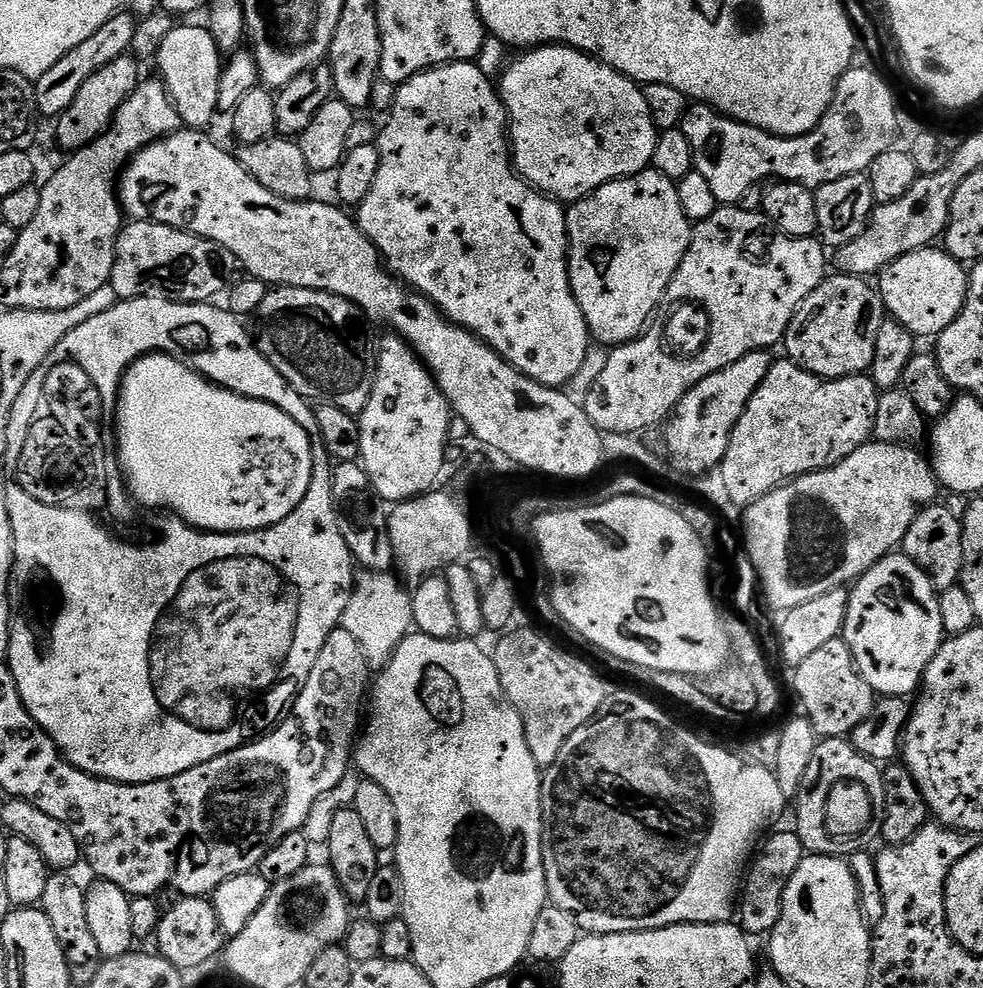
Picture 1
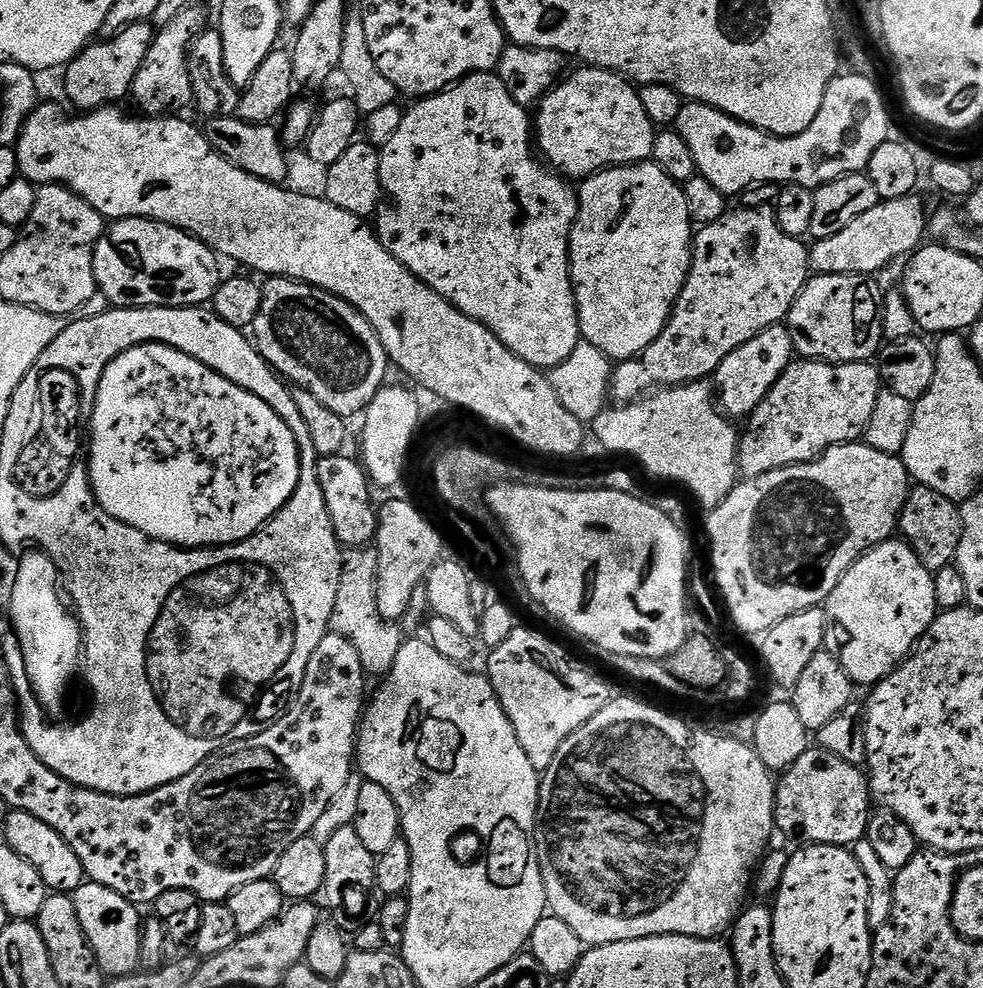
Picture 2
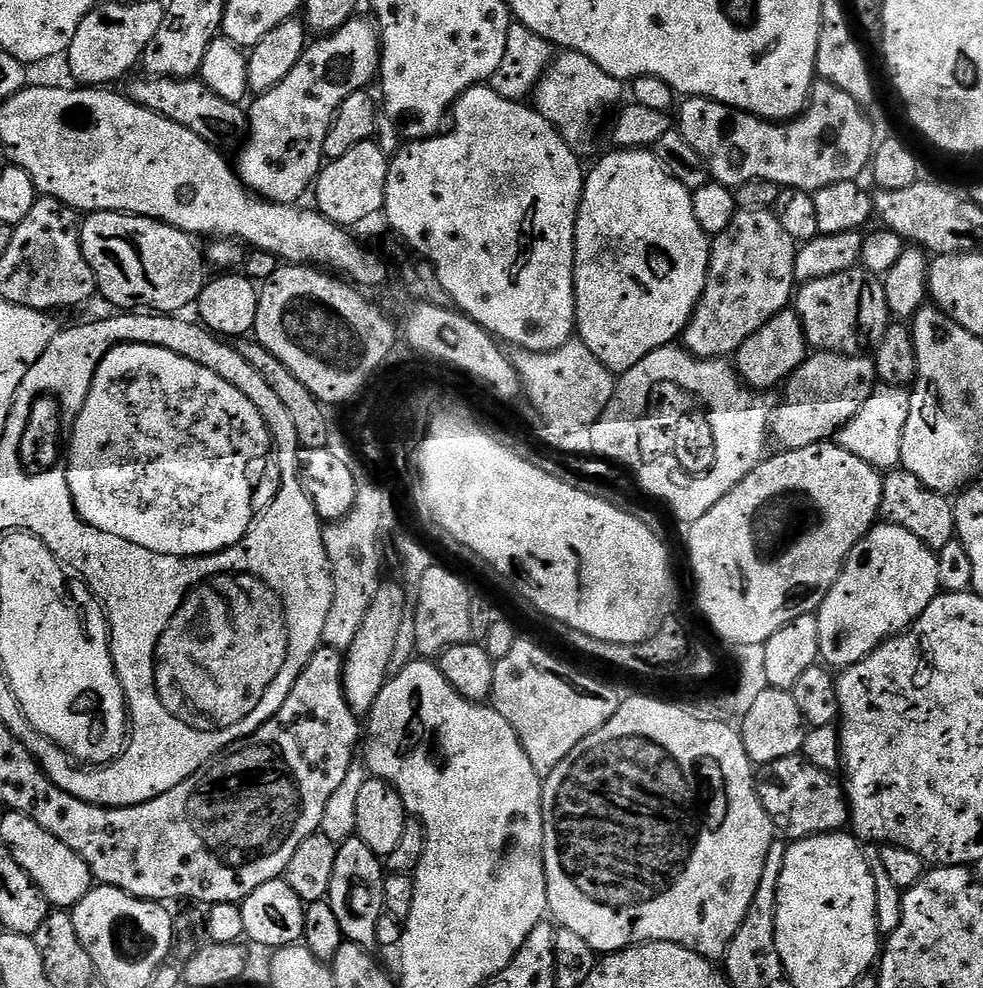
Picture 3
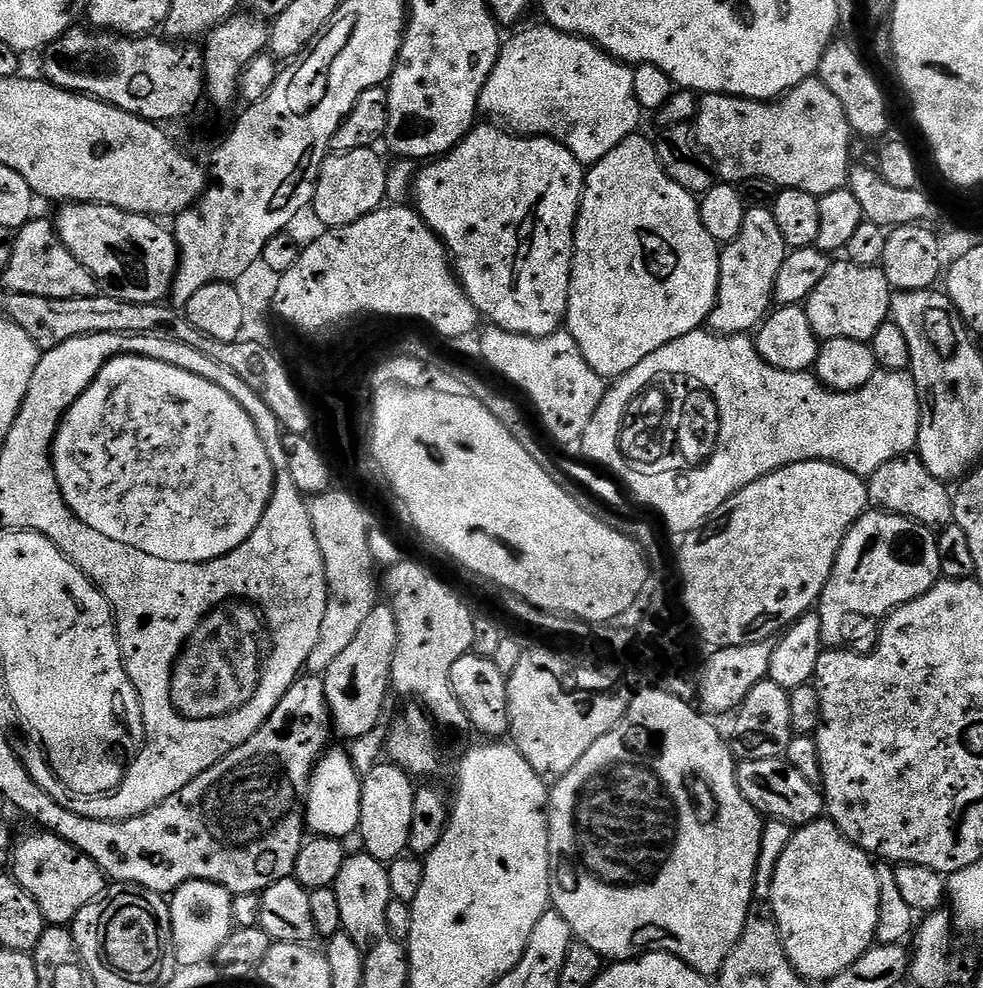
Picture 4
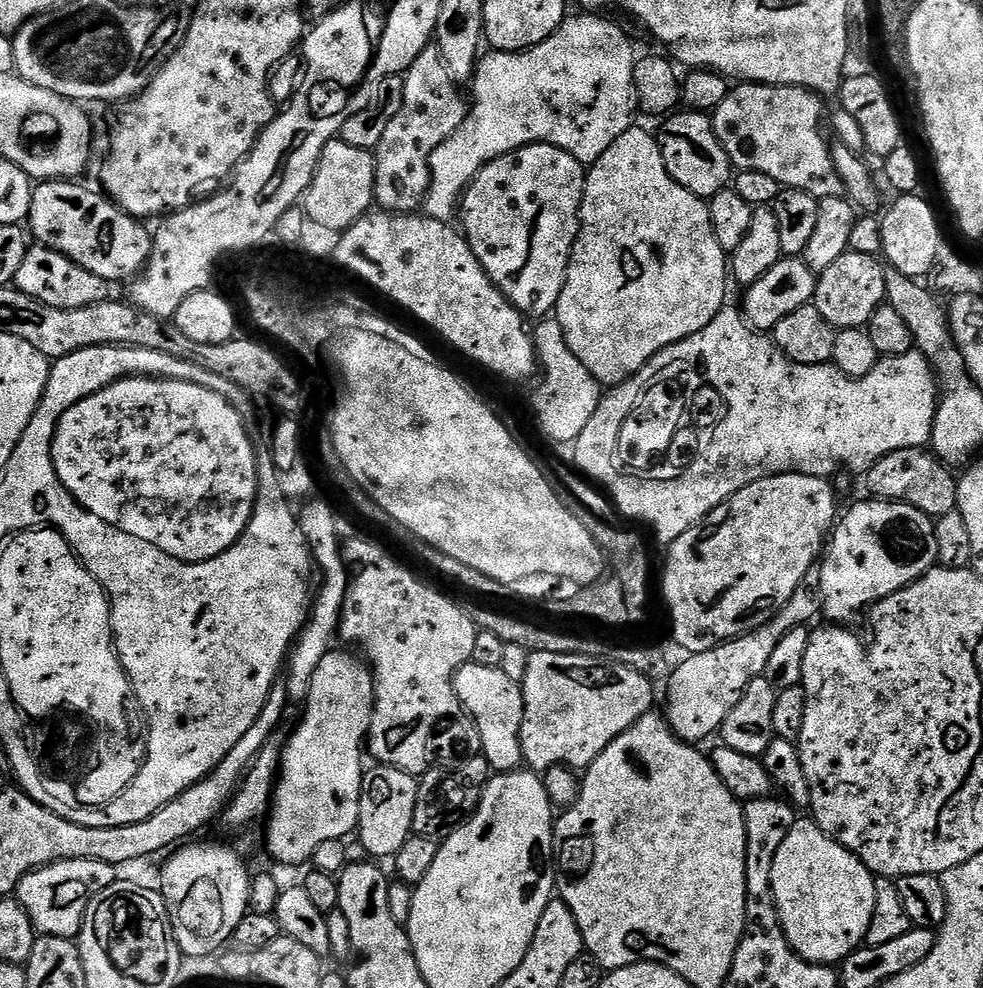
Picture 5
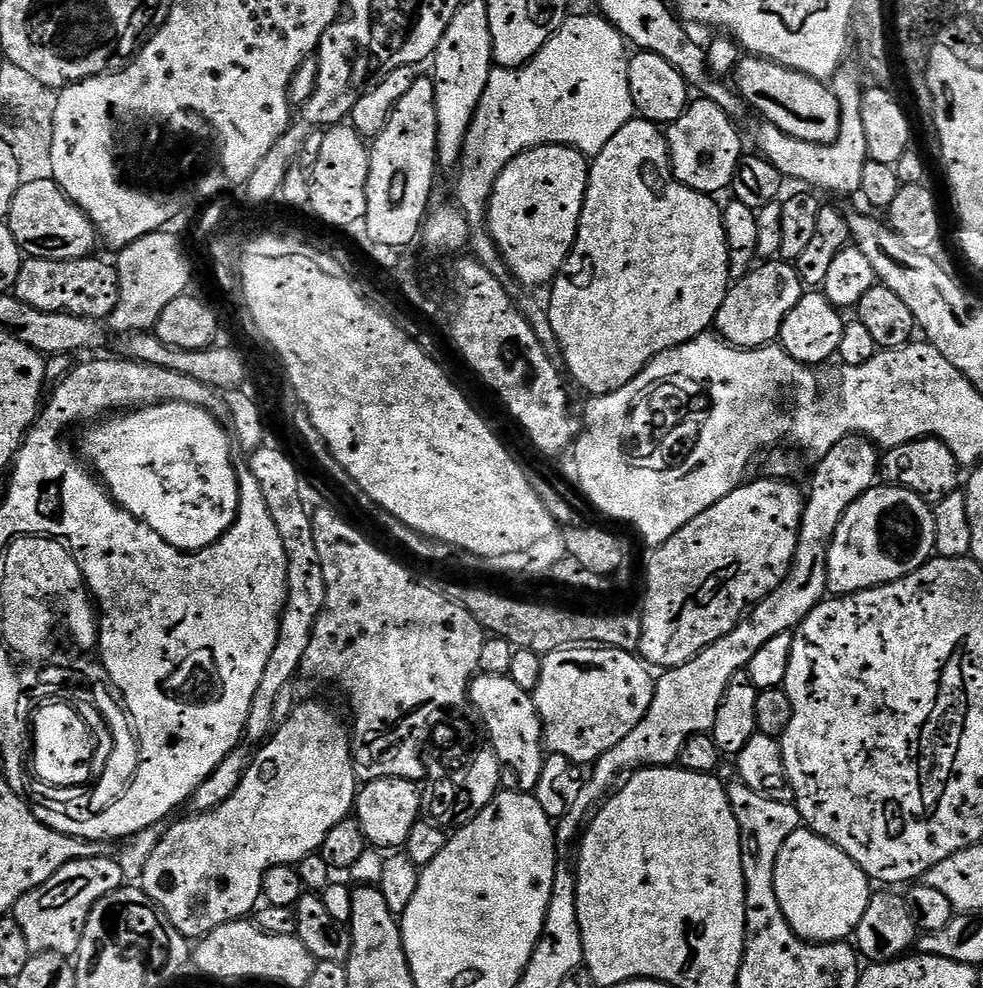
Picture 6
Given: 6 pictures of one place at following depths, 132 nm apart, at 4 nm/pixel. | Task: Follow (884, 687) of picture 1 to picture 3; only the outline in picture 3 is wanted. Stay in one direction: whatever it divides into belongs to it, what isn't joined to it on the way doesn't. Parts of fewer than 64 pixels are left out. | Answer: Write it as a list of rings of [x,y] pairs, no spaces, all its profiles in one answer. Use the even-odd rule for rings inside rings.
[[[887,522],[873,526],[852,547],[838,582],[834,582],[830,594],[826,594],[815,613],[818,622],[820,660],[829,669],[843,670],[865,660],[885,640],[908,631],[913,622],[926,610],[926,606],[930,606],[930,602],[941,591],[936,558],[937,553],[918,538],[914,538],[910,530],[902,530],[902,526],[894,526]]]

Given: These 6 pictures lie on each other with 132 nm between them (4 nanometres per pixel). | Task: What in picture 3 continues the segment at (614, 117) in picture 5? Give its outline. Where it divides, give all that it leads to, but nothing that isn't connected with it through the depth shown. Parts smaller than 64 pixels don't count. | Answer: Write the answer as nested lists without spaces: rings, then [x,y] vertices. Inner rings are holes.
[[[567,50],[561,51],[552,61],[545,75],[534,91],[534,107],[560,131],[560,137],[578,154],[584,151],[596,140],[596,127],[600,119],[626,96],[625,81],[614,78],[590,62],[586,54],[578,54]]]

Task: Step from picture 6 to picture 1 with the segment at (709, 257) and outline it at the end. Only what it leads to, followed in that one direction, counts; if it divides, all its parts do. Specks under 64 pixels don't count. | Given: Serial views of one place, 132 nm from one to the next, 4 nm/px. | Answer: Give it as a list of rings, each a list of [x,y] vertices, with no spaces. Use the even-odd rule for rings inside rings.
[[[654,170],[635,172],[633,176],[609,180],[567,209],[568,277],[593,341],[615,346],[637,339],[664,299],[692,241],[693,225],[682,210],[682,202],[678,202],[676,185],[677,181]]]

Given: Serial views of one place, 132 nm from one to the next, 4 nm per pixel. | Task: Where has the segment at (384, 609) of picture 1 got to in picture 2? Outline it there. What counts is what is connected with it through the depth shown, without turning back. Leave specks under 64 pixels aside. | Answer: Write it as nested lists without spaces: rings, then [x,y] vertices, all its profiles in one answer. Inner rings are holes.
[[[371,547],[350,548],[343,553],[342,574],[338,582],[338,598],[334,598],[334,614],[331,631],[342,634],[346,642],[352,643],[362,658],[362,666],[369,677],[383,678],[391,672],[398,658],[402,635],[395,623],[382,619],[378,612],[376,575],[378,558]]]

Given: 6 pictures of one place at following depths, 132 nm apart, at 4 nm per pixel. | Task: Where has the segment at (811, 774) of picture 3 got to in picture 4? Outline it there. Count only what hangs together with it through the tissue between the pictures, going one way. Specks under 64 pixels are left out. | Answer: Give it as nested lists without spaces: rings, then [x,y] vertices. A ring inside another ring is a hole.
[[[787,758],[741,760],[736,766],[738,790],[761,817],[781,820],[793,826],[809,824],[825,815],[824,793],[810,778],[802,778]]]

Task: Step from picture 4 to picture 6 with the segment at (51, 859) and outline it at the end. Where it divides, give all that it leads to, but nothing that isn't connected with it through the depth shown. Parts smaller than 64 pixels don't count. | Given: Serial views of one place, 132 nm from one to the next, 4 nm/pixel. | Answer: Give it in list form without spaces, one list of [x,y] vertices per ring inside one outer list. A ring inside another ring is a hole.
[[[106,855],[93,860],[70,862],[62,866],[62,870],[58,870],[50,882],[42,882],[42,886],[18,898],[14,915],[18,926],[22,926],[26,946],[30,946],[33,953],[53,952],[69,958],[75,957],[84,927],[90,918],[90,910],[103,896],[115,892],[125,883],[123,866],[112,859],[111,855]]]

